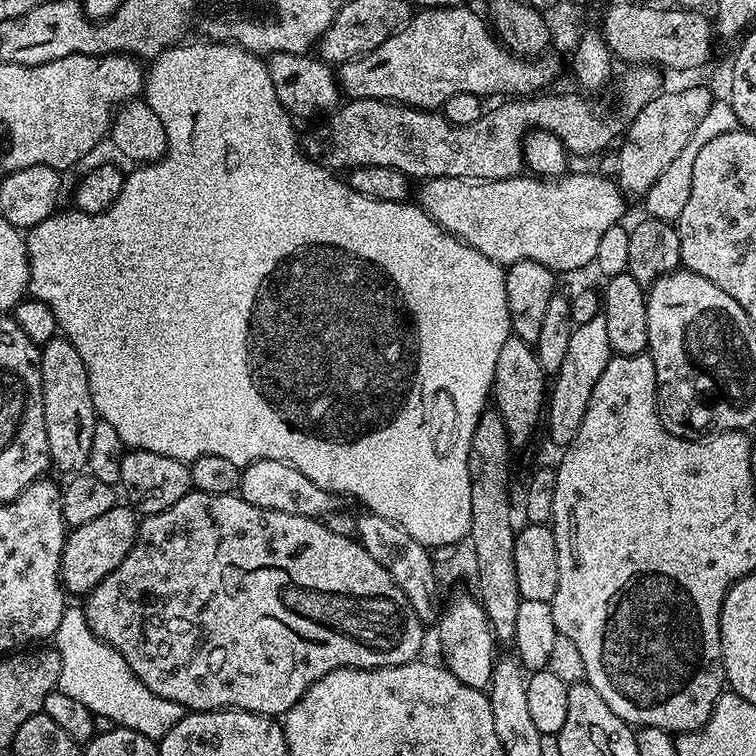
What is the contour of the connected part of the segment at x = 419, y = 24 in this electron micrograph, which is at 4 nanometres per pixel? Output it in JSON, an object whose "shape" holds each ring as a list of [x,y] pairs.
{"shape":[[[461,6],[458,8],[425,8],[417,11],[412,21],[406,26],[406,30],[398,30],[394,38],[386,38],[382,46],[370,50],[366,55],[360,56],[357,60],[348,60],[338,68],[338,83],[345,97],[354,100],[391,100],[394,104],[406,104],[409,108],[426,108],[429,110],[439,109],[448,101],[450,94],[474,94],[481,98],[488,96],[500,96],[496,98],[528,98],[533,94],[540,94],[545,91],[547,84],[552,84],[560,76],[560,60],[553,54],[544,54],[539,58],[525,58],[513,56],[503,44],[500,43],[495,31],[490,27],[489,21],[483,15],[480,16],[472,8]]]}

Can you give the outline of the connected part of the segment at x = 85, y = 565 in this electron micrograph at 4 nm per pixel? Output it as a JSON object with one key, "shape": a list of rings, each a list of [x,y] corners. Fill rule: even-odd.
{"shape":[[[117,502],[113,508],[106,510],[106,514],[86,522],[86,526],[71,529],[64,537],[60,559],[60,582],[65,593],[72,595],[73,592],[79,598],[87,597],[98,586],[98,582],[102,582],[102,578],[114,571],[126,554],[130,554],[137,531],[137,513],[124,502]]]}

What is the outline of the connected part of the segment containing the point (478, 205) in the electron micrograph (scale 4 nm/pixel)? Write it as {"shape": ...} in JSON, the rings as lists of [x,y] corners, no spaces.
{"shape":[[[573,172],[555,178],[541,178],[535,174],[521,174],[511,176],[505,180],[479,180],[478,178],[434,178],[433,180],[424,180],[421,183],[420,200],[418,199],[419,207],[424,209],[424,212],[435,222],[444,227],[445,232],[451,236],[458,237],[465,244],[470,245],[474,250],[478,250],[482,254],[486,254],[486,258],[490,258],[495,264],[507,266],[514,262],[522,262],[523,260],[533,260],[534,262],[542,262],[542,266],[546,266],[551,272],[563,274],[563,272],[576,272],[579,268],[584,268],[595,261],[598,254],[598,244],[600,243],[603,234],[611,227],[619,225],[624,219],[624,200],[626,201],[625,193],[621,192],[617,181],[604,176],[595,176],[592,172]]]}

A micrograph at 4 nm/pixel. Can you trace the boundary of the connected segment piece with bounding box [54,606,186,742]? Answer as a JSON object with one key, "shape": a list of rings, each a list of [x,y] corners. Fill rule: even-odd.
{"shape":[[[65,607],[62,622],[58,626],[54,637],[54,647],[60,656],[62,670],[58,690],[62,694],[70,694],[82,702],[92,714],[103,714],[111,718],[117,726],[138,730],[138,734],[146,734],[146,738],[160,741],[186,715],[178,702],[170,702],[158,694],[154,694],[144,683],[136,677],[134,670],[104,640],[99,640],[92,633],[88,619],[84,616],[83,607]]]}

